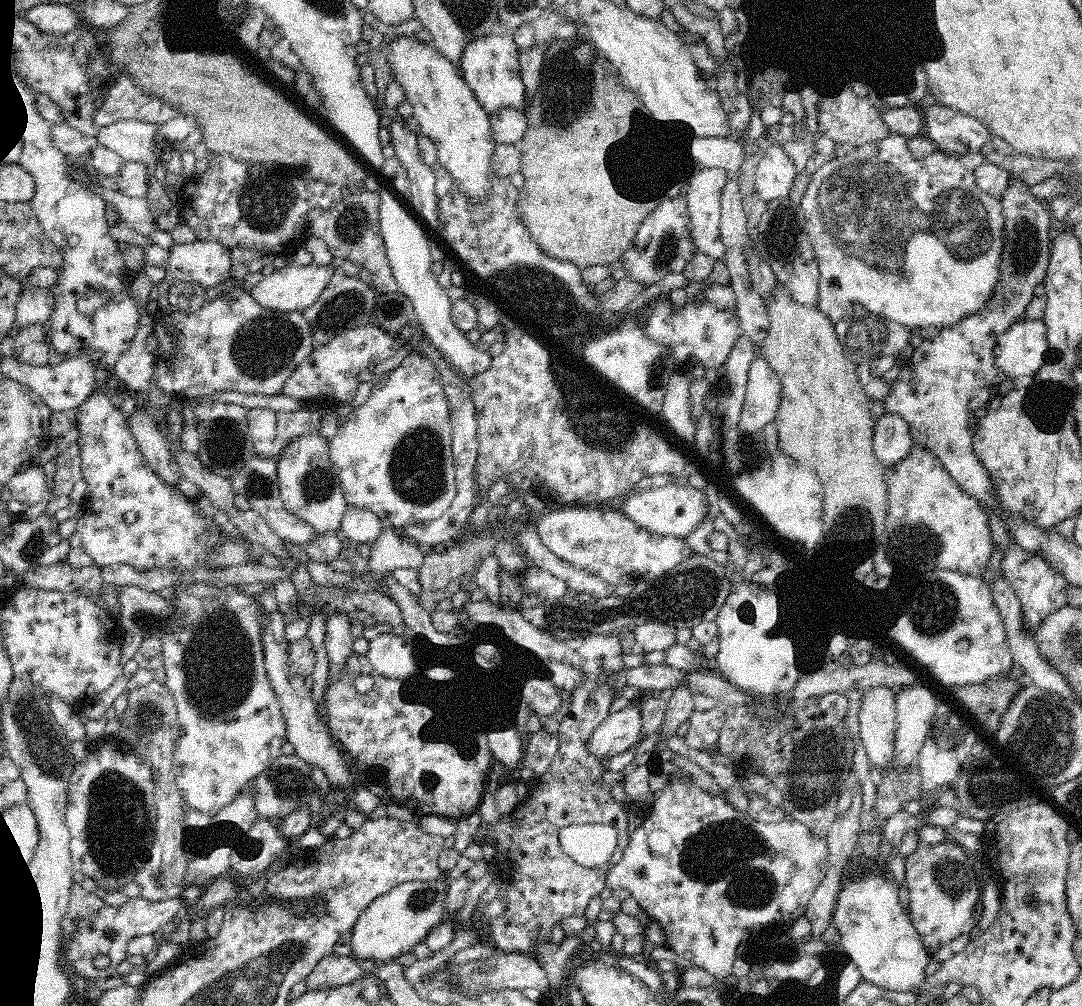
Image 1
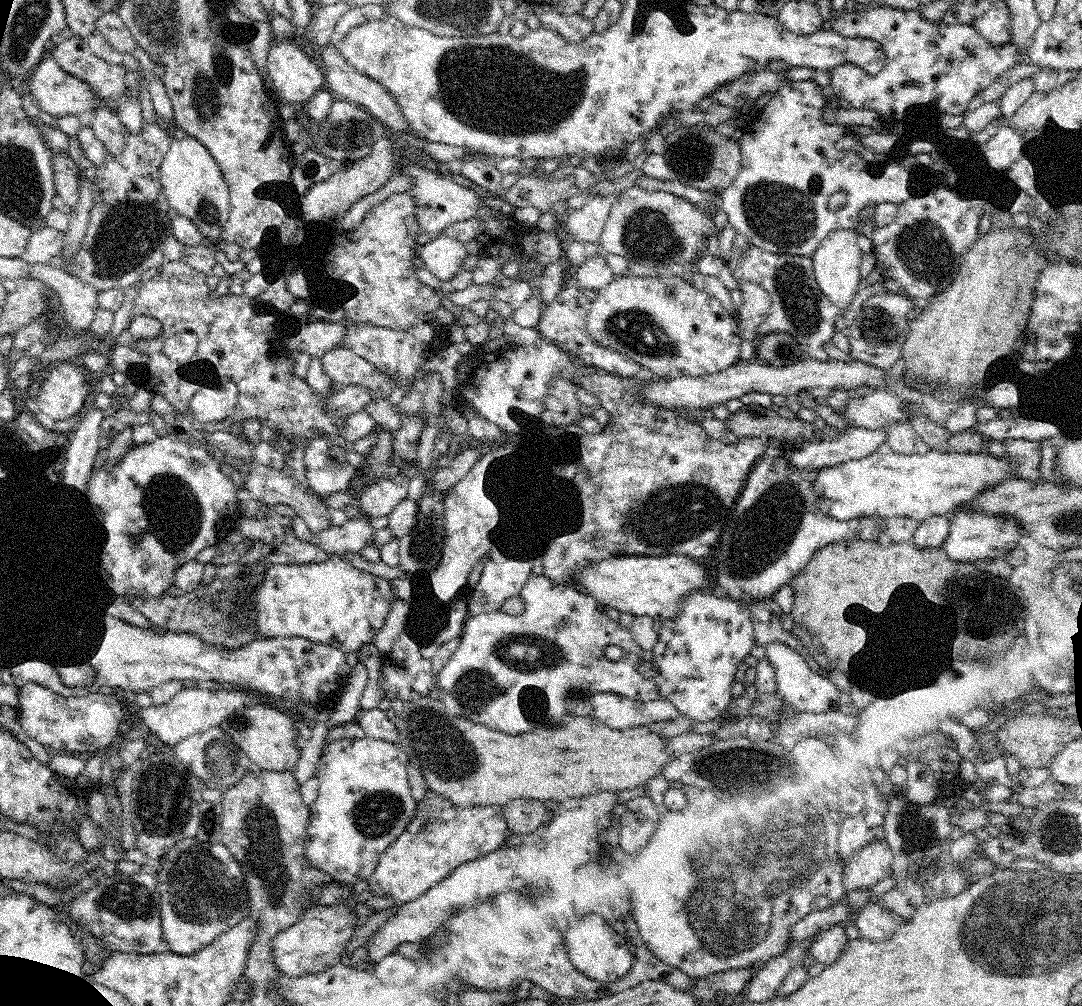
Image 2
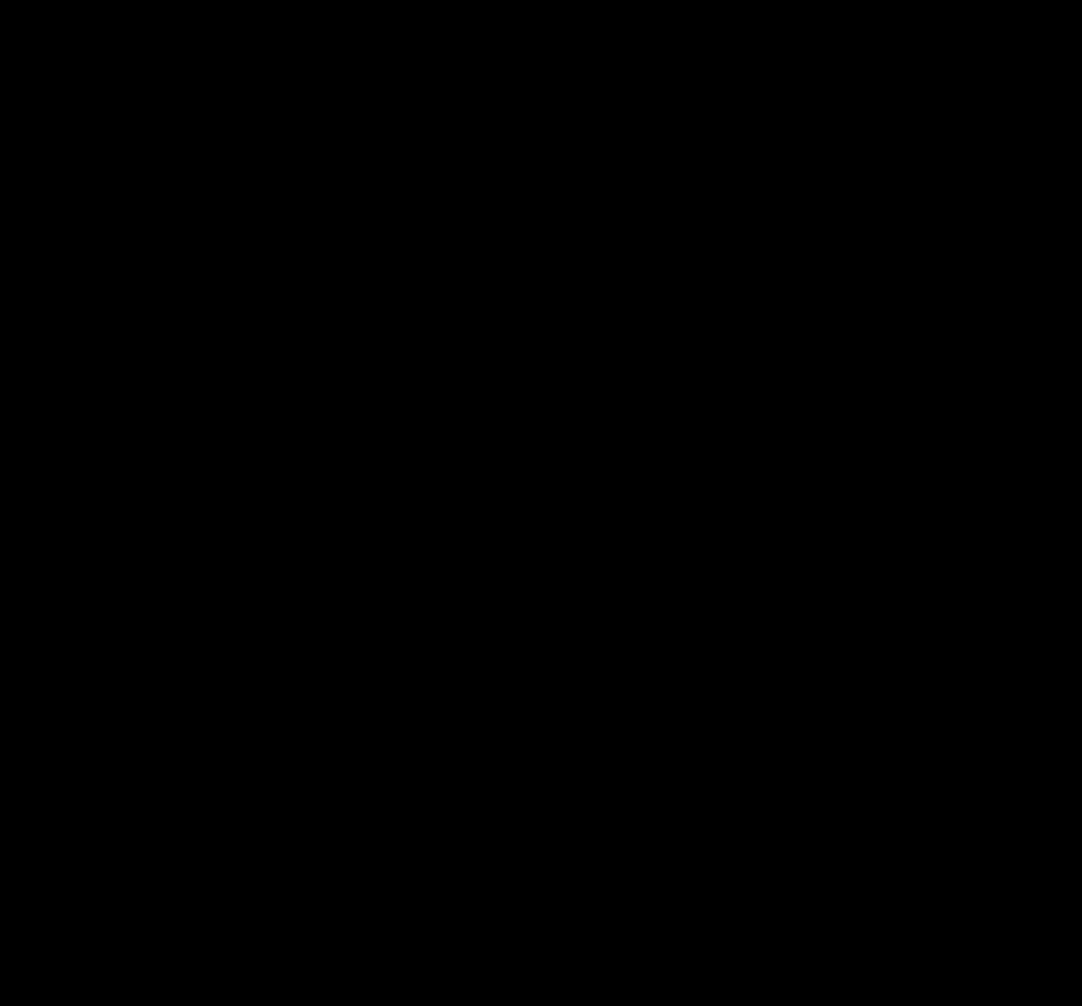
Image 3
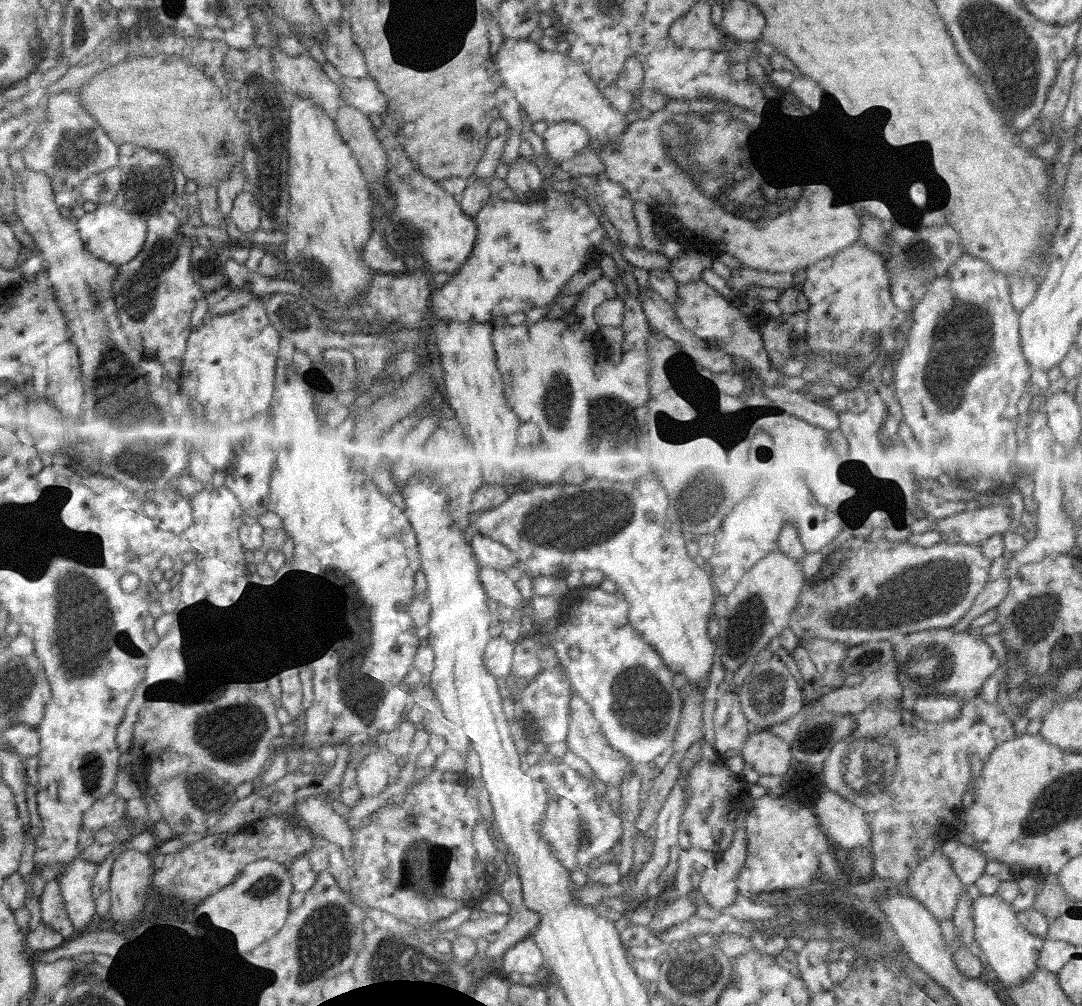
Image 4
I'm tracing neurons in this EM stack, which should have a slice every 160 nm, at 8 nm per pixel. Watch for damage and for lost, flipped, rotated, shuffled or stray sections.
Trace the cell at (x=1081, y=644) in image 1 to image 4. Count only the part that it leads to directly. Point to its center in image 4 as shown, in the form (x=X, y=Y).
(x=861, y=430)

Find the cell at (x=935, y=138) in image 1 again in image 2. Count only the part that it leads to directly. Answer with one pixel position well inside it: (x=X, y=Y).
(x=828, y=946)

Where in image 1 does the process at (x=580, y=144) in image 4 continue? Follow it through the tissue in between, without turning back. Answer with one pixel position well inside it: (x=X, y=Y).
(x=776, y=175)

